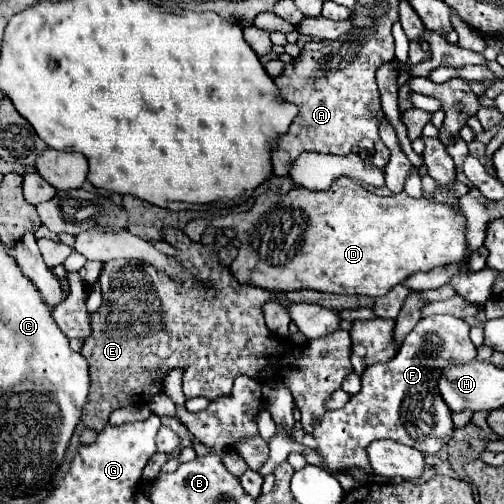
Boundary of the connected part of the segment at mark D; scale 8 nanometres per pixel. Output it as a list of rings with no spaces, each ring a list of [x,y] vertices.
[[[340,177],[336,179],[336,183],[328,189],[328,191],[310,191],[304,187],[294,187],[288,193],[276,193],[276,191],[264,191],[254,205],[248,211],[242,213],[228,213],[228,215],[218,215],[210,219],[210,225],[216,229],[232,229],[236,233],[236,239],[240,243],[238,247],[238,257],[232,261],[230,271],[232,275],[238,279],[238,283],[244,285],[252,285],[252,287],[262,287],[268,291],[292,291],[292,289],[316,289],[316,291],[326,291],[326,293],[340,293],[340,295],[368,295],[368,297],[380,297],[386,295],[394,285],[402,283],[408,275],[416,273],[416,271],[432,271],[434,267],[440,265],[458,265],[462,267],[466,261],[466,251],[468,251],[468,243],[466,243],[466,217],[462,211],[456,209],[456,205],[448,205],[448,203],[440,203],[434,197],[410,197],[406,191],[402,193],[394,193],[390,197],[380,197],[374,195],[370,191],[366,191],[364,187],[360,187],[354,179],[348,177]]]

